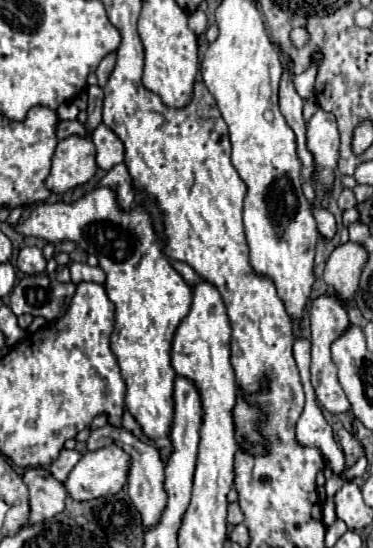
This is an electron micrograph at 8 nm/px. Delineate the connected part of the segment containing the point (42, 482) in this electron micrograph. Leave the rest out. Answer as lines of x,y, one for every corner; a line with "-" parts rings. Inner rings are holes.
29,469
23,475
23,481
29,487
29,505
31,505
29,523
31,525
43,523
63,513
67,491
63,483
55,481
47,469

